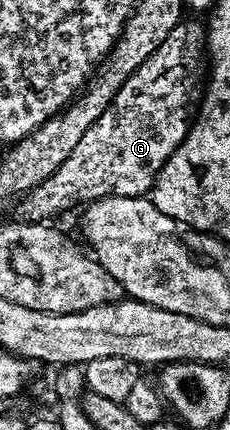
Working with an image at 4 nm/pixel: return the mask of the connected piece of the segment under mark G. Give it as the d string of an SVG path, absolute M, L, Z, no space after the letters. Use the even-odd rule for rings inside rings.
M189 19L171 29L165 41L126 79L125 85L115 94L105 112L85 131L81 140L77 141L76 148L58 169L16 202L16 216L22 222L47 223L51 217L75 207L80 208L96 199L104 199L113 194L121 197L146 196L155 186L159 171L167 164L171 154L183 144L183 138L192 125L193 107L188 103L196 104L202 98L207 59L206 24L202 20Z

